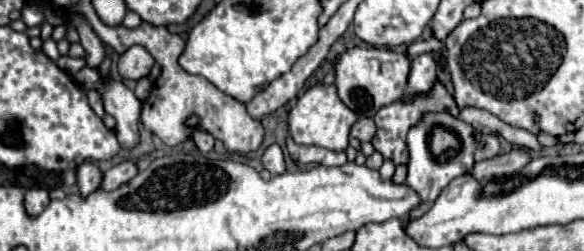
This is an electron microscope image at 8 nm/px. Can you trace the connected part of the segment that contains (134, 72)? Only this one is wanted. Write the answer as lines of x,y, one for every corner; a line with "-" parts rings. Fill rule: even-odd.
131,46
119,58
119,74
123,78
139,80
143,76
149,76
153,64
153,56
143,46

